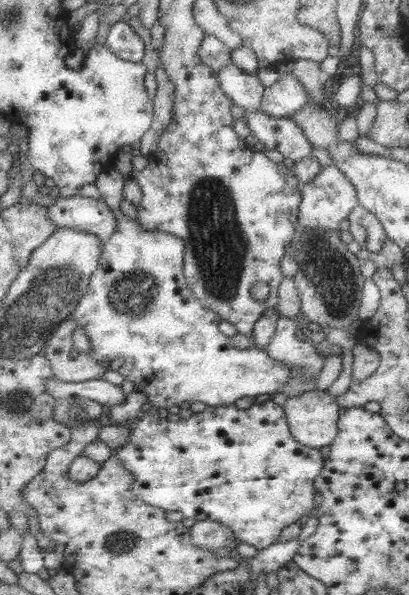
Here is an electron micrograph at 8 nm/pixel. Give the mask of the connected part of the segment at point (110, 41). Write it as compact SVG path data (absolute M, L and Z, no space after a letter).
M120 20L112 25L106 38L106 47L126 61L140 63L146 55L146 43L134 31L133 23Z

